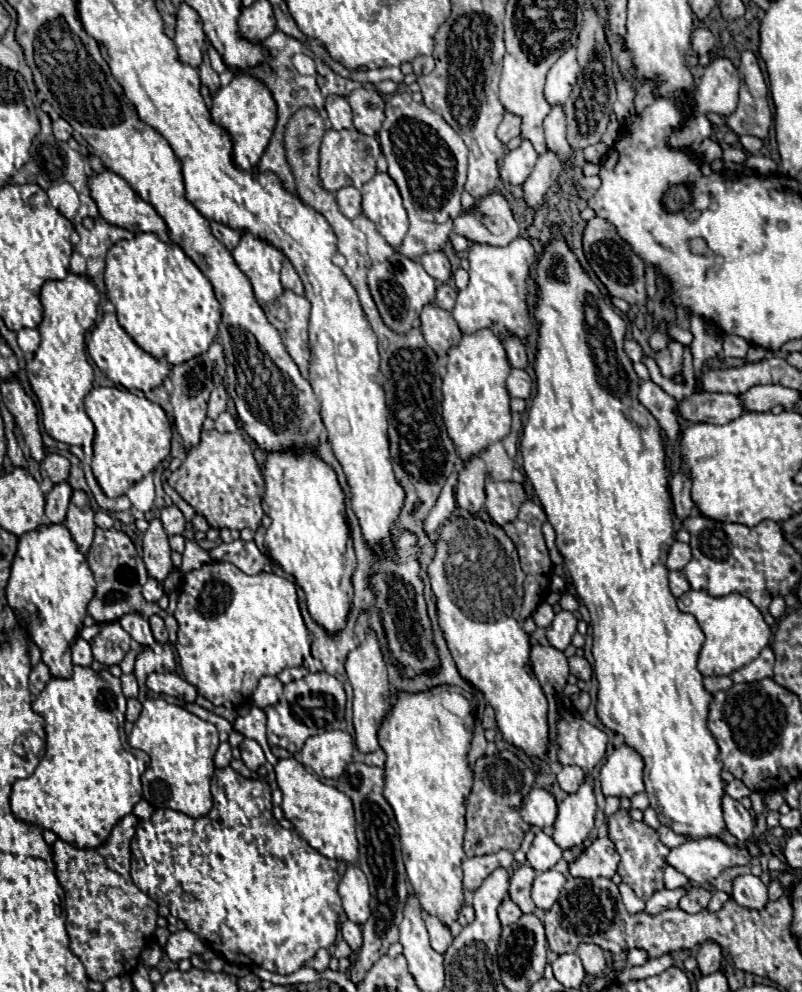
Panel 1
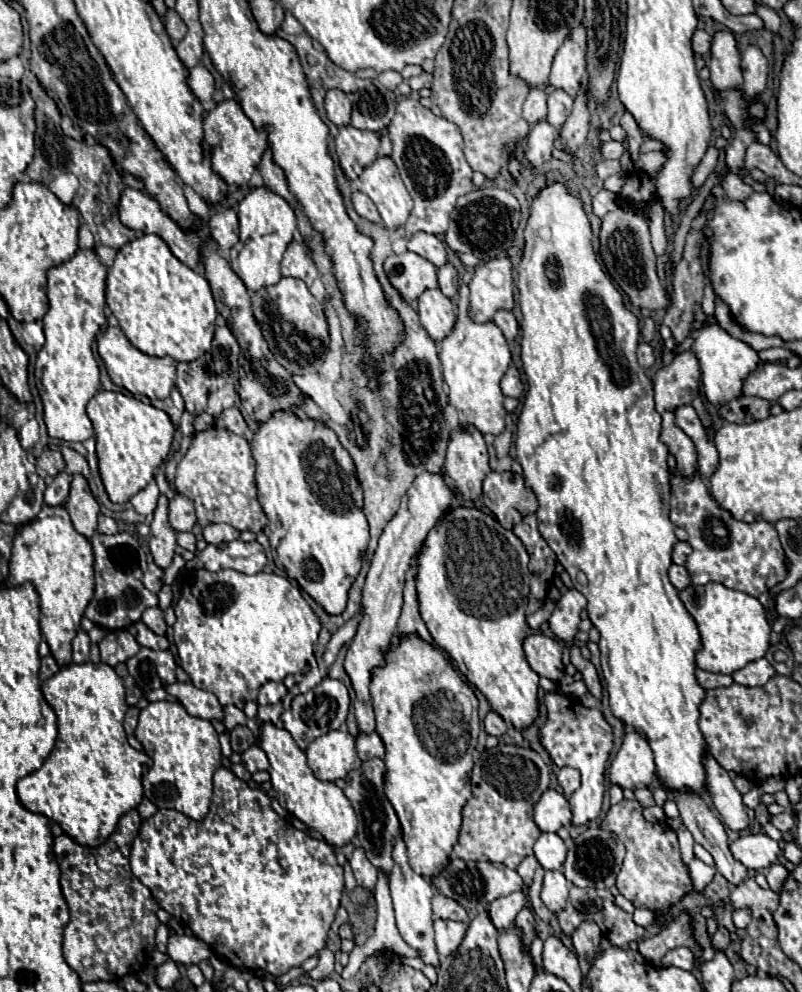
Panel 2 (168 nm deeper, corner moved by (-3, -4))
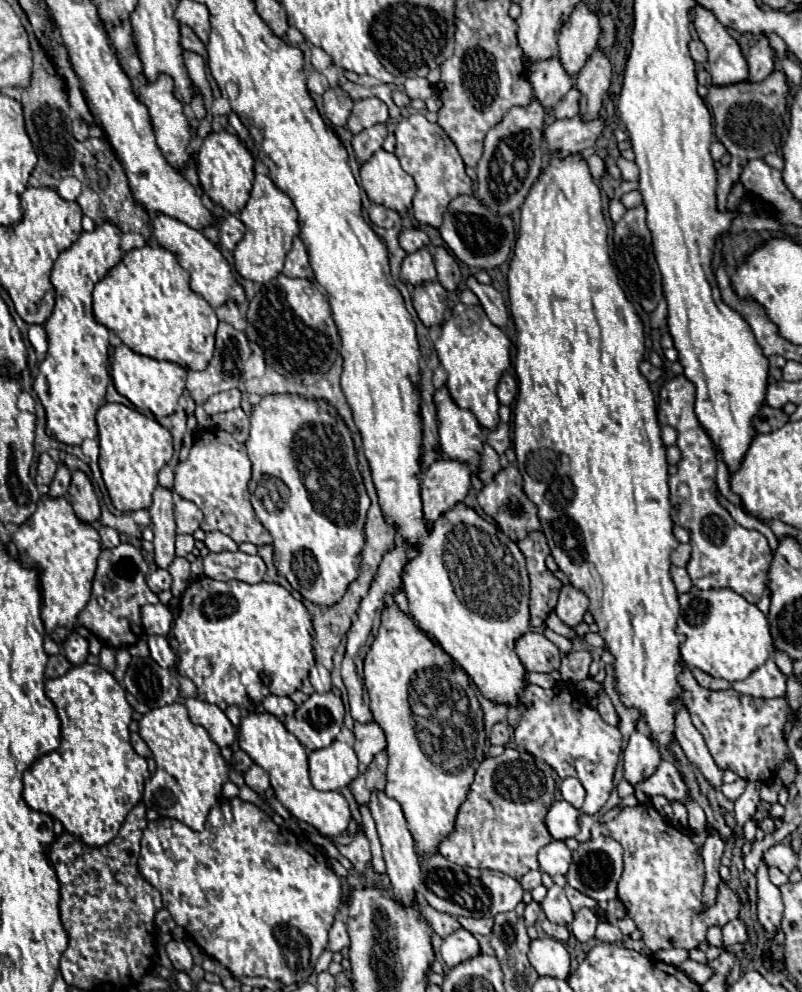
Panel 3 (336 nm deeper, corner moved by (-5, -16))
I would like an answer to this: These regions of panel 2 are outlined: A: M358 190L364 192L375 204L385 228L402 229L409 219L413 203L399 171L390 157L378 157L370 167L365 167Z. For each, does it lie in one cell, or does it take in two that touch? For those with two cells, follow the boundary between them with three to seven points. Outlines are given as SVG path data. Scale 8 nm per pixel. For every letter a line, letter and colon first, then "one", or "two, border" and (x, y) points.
A: one

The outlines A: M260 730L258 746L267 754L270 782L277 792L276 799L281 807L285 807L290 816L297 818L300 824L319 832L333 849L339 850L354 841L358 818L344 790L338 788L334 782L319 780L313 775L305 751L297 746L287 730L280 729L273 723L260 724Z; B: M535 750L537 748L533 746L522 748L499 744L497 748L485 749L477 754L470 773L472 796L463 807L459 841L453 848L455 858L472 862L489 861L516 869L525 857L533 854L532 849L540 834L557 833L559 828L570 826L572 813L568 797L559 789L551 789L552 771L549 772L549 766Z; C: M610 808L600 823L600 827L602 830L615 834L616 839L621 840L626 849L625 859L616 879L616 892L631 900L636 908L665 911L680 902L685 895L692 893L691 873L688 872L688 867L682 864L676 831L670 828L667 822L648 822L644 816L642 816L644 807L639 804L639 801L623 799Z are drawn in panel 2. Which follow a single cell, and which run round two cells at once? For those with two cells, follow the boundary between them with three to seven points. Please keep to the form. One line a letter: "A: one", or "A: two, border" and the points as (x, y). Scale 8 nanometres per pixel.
A: one
B: two, border (550, 787), (538, 798), (533, 806), (533, 821), (542, 832)
C: one

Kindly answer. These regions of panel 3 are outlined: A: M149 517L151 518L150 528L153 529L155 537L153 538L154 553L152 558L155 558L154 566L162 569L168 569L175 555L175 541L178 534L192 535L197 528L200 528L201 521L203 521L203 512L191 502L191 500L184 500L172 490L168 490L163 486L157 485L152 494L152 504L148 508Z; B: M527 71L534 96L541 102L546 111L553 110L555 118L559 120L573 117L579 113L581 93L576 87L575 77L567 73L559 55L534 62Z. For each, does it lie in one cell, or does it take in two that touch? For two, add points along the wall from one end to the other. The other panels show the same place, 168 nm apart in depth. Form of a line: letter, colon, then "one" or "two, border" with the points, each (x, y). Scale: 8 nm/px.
A: two, border (174, 493), (173, 517), (177, 535)
B: two, border (575, 86), (573, 85), (556, 102), (553, 109)

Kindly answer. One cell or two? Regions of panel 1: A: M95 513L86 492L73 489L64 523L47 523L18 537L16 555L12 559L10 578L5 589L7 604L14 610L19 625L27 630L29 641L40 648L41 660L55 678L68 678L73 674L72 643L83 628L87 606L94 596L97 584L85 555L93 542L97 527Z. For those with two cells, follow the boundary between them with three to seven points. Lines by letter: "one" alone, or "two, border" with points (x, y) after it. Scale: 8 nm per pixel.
A: two, border (64, 523), (71, 537), (84, 553)

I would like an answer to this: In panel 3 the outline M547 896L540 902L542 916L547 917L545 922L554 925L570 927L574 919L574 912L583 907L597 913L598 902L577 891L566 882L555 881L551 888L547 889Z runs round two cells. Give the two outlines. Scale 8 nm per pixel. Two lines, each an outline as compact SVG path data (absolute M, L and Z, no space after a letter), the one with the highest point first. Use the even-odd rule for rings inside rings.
M555 881L551 888L547 889L547 896L540 902L542 916L547 917L545 922L554 925L570 927L574 919L571 903L567 900L563 883Z
M563 882L563 889L565 889L567 900L569 900L571 903L571 909L573 910L573 913L577 912L578 909L583 907L589 908L594 913L598 912L598 902L593 900L593 898L589 898L589 896L582 894L582 892L577 891L566 882Z

